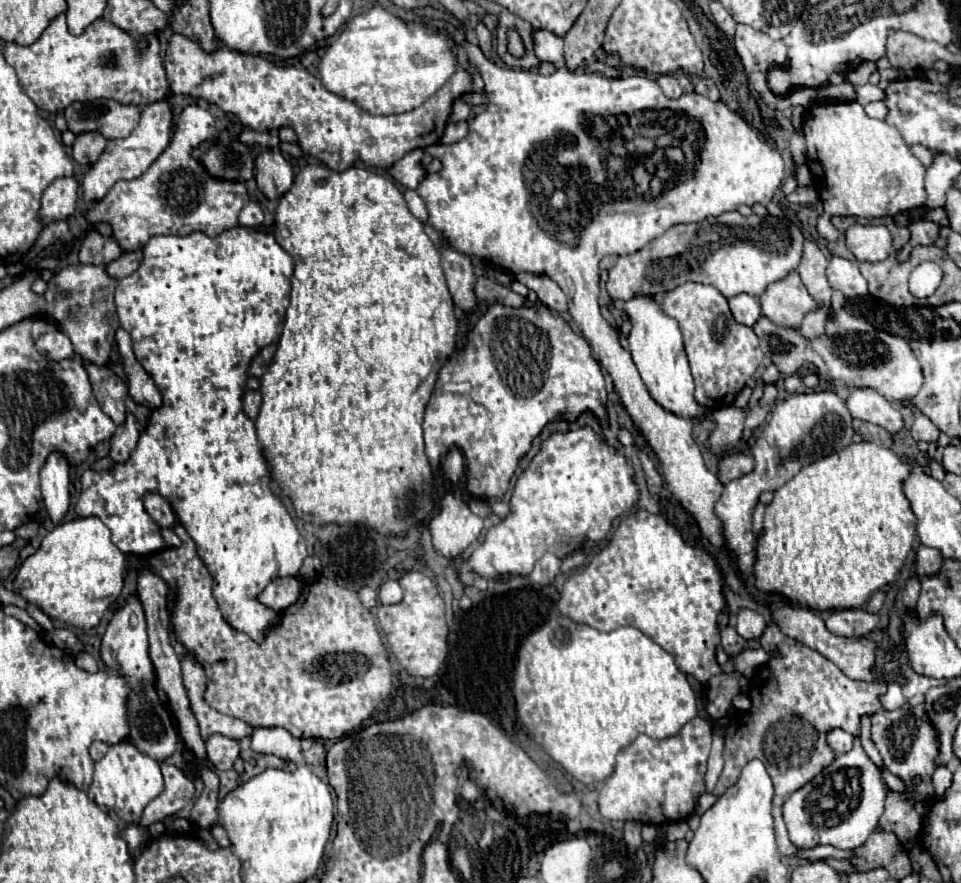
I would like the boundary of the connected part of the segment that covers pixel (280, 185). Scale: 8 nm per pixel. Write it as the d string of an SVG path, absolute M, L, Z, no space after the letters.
M267 150L259 154L255 160L255 180L257 188L269 200L277 200L291 188L293 182L291 164L281 156L281 152Z

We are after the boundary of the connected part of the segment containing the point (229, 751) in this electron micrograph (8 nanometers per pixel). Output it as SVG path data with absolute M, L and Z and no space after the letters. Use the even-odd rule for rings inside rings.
M211 736L207 742L207 760L217 768L217 770L231 770L233 762L241 754L241 746L237 740L227 738L227 736Z

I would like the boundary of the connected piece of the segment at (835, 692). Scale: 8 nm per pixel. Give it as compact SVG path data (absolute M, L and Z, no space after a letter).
M773 622L765 628L759 644L771 656L765 666L769 680L753 680L749 688L751 710L729 716L723 750L725 768L713 794L719 798L731 784L739 780L743 766L753 758L759 758L775 786L773 818L779 852L783 856L795 856L797 848L789 840L781 818L785 800L833 762L833 750L827 744L827 734L833 728L843 728L855 736L861 736L861 718L883 710L879 696L887 692L887 682L883 682L883 678L873 682L847 678L841 668L837 668L817 650L783 636L779 626Z

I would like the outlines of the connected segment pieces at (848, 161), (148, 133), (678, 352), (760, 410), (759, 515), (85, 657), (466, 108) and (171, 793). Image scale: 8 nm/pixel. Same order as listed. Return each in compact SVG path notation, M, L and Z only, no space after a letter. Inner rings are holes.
M815 102L809 110L809 118L803 124L807 144L807 166L813 174L815 188L823 202L825 214L829 216L859 216L859 218L883 218L895 216L897 212L913 210L925 204L927 192L923 186L925 166L911 154L901 132L885 120L873 120L865 114L857 102Z
M165 100L145 106L141 110L139 126L127 138L109 140L109 144L107 144L105 152L99 156L99 160L85 172L83 182L81 182L83 200L85 202L101 200L115 182L133 180L133 178L141 176L153 164L153 160L167 148L167 144L171 140L171 122L173 122L173 116L171 116L169 104Z
M651 296L631 298L629 301L615 300L613 305L629 314L629 320L633 324L633 328L629 332L629 350L631 350L633 362L635 362L651 398L655 402L659 402L659 406L663 406L663 410L667 410L671 414L679 414L683 418L705 416L709 410L703 408L693 396L695 384L693 384L689 362L687 362L685 350L683 350L683 340L681 340L677 322L673 318L667 318Z
M767 384L765 386L765 394L757 402L757 406L753 410L747 410L747 416L745 416L745 432L743 432L745 438L749 438L751 432L765 422L765 416L769 414L775 398L777 398L777 384Z
M757 504L755 512L753 512L753 534L755 534L755 542L759 540L759 536L763 532L763 510L765 508L761 504Z
M81 652L77 658L75 658L75 664L79 668L83 668L85 672L95 672L97 670L97 662L87 654L87 652Z
M457 100L455 106L453 106L453 112L451 112L451 122L459 122L459 120L467 120L471 114L471 104L467 104L465 100Z
M161 762L161 774L165 780L165 788L155 800L147 804L143 818L139 822L145 828L151 826L153 822L163 820L165 816L173 816L175 812L179 812L193 798L193 792L195 792L193 782L187 780L183 772L173 764Z

